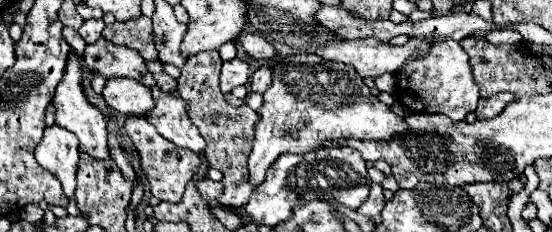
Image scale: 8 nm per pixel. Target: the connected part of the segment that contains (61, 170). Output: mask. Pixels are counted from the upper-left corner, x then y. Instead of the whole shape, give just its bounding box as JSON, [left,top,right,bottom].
[36,126,80,200]

